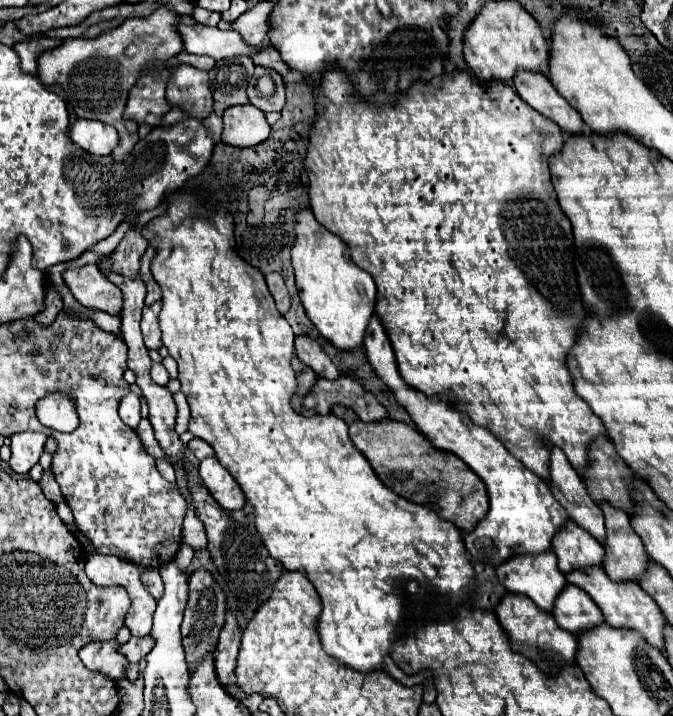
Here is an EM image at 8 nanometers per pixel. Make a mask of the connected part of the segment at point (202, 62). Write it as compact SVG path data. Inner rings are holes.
M179 52L177 54L177 60L183 62L183 64L191 64L195 68L201 68L201 70L211 70L215 66L215 60L209 58L209 56L197 56L195 54L189 54L189 52Z

